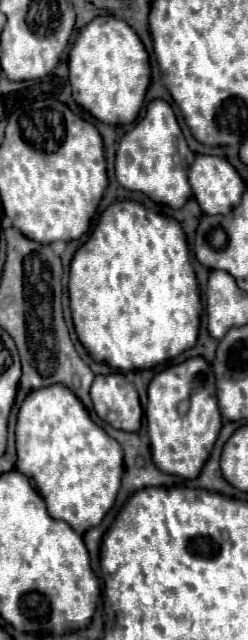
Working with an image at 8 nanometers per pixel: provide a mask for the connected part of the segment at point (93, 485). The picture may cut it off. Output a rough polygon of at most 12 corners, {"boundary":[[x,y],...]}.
{"boundary":[[63,384],[17,414],[17,470],[85,534],[123,450]]}

